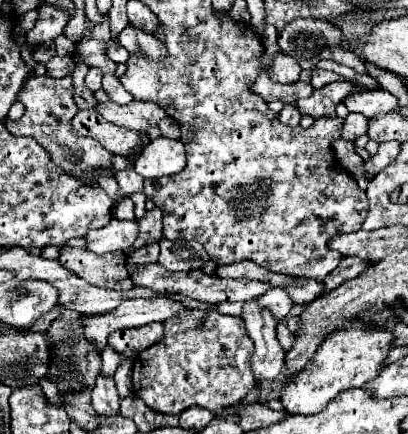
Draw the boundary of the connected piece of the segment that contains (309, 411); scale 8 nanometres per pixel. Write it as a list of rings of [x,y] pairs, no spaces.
[[[352,321],[346,329],[328,335],[304,369],[294,373],[294,377],[284,377],[284,387],[280,391],[284,411],[290,415],[314,415],[322,411],[342,391],[362,387],[366,381],[374,379],[380,373],[390,349],[392,333],[382,327],[364,325],[362,321]]]

